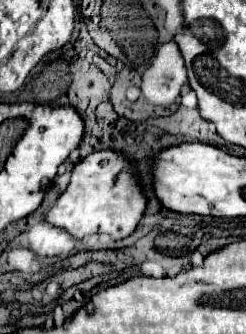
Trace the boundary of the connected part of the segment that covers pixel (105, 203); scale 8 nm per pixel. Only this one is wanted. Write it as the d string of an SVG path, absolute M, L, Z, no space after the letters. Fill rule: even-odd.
M102 149L90 153L74 167L68 189L48 211L46 219L76 239L84 239L92 233L108 233L112 239L124 239L136 229L144 211L146 195L140 187L134 163L116 149Z

